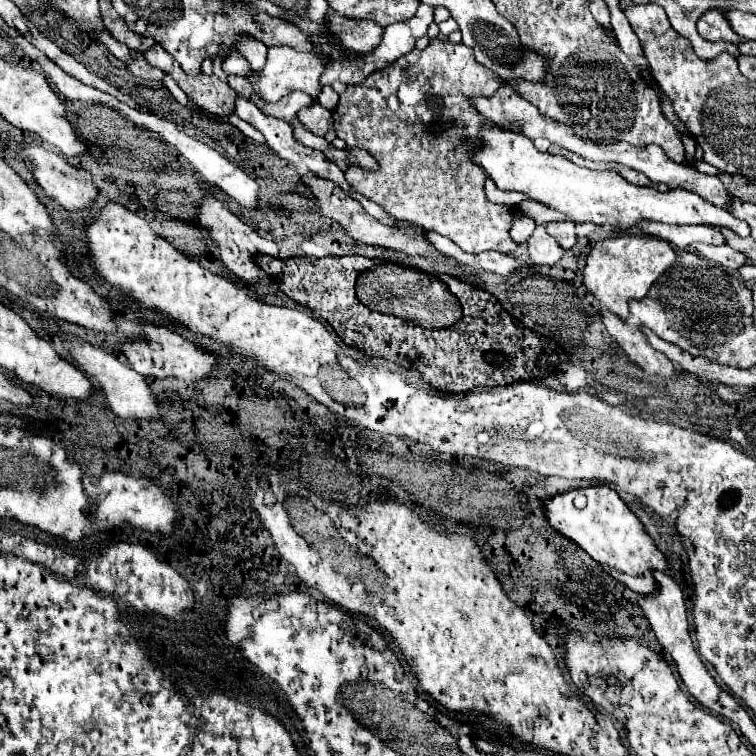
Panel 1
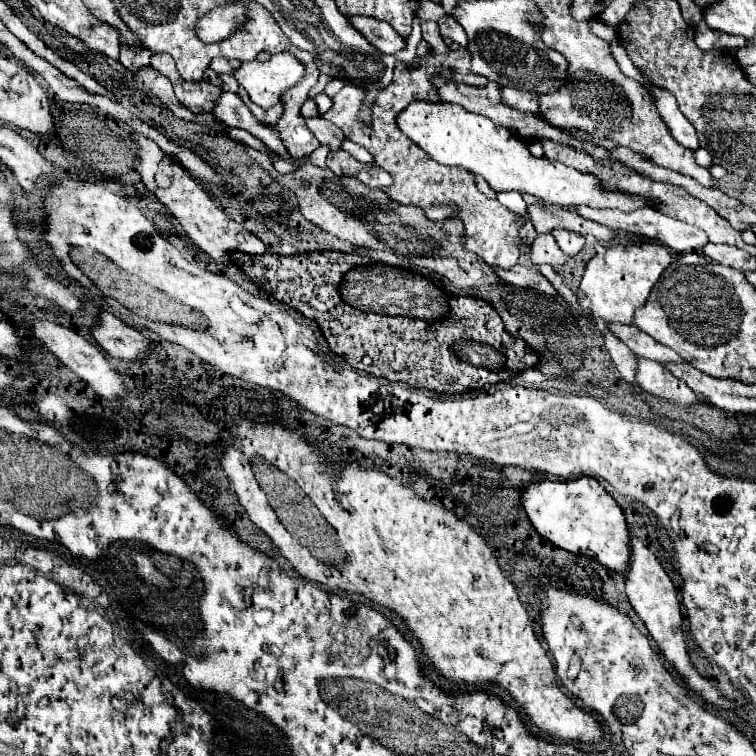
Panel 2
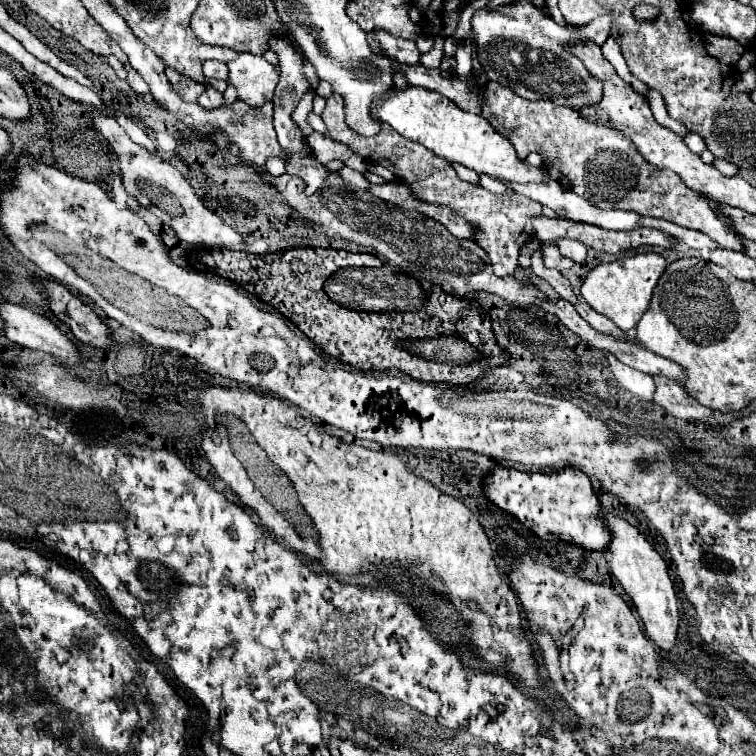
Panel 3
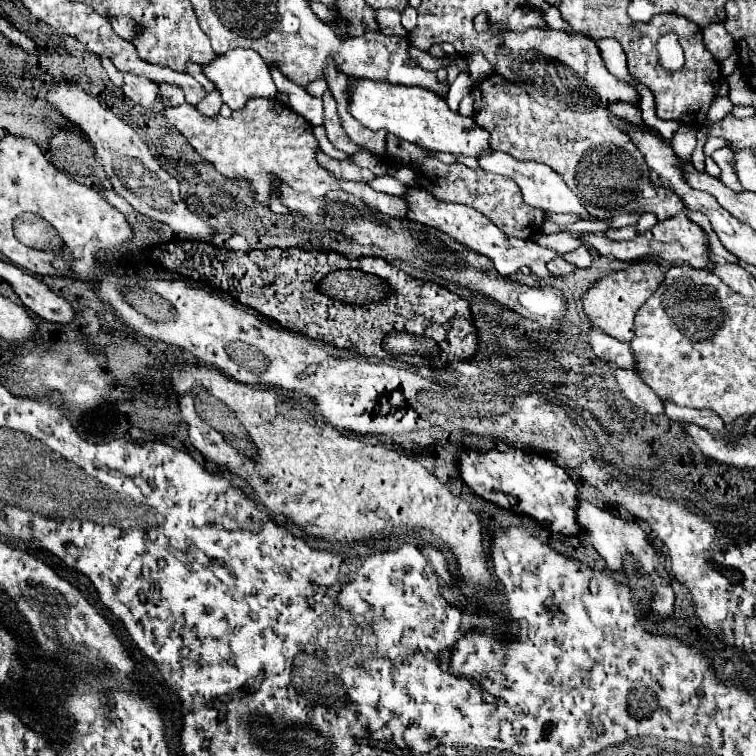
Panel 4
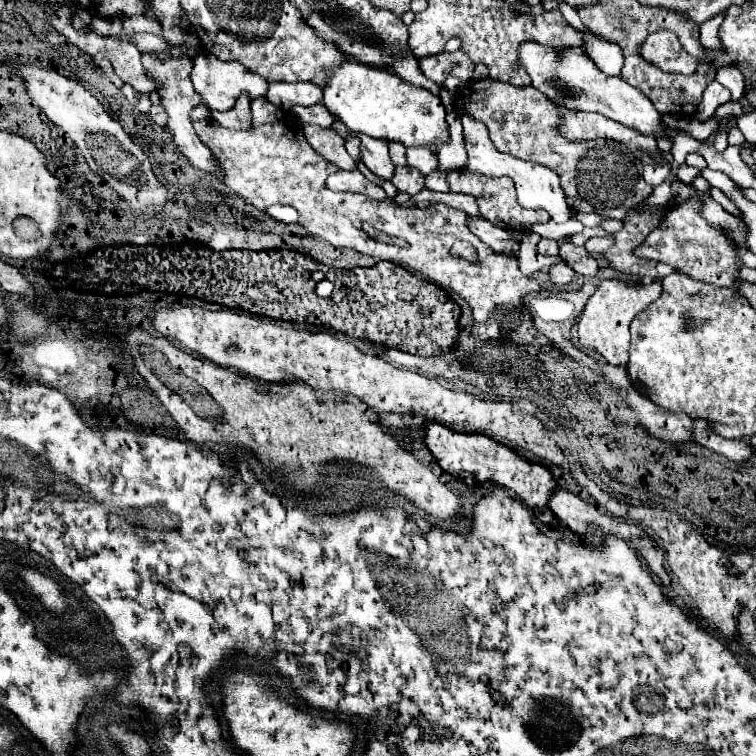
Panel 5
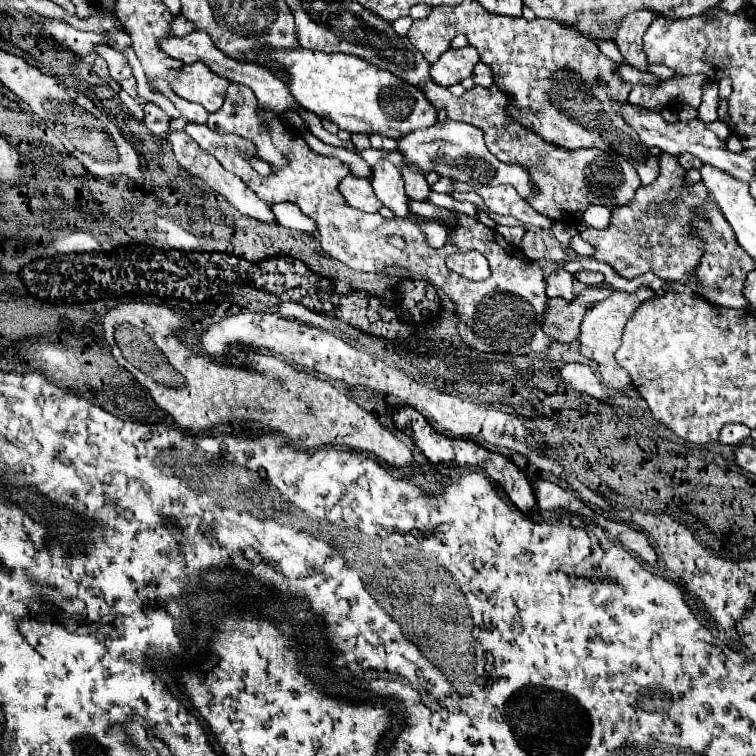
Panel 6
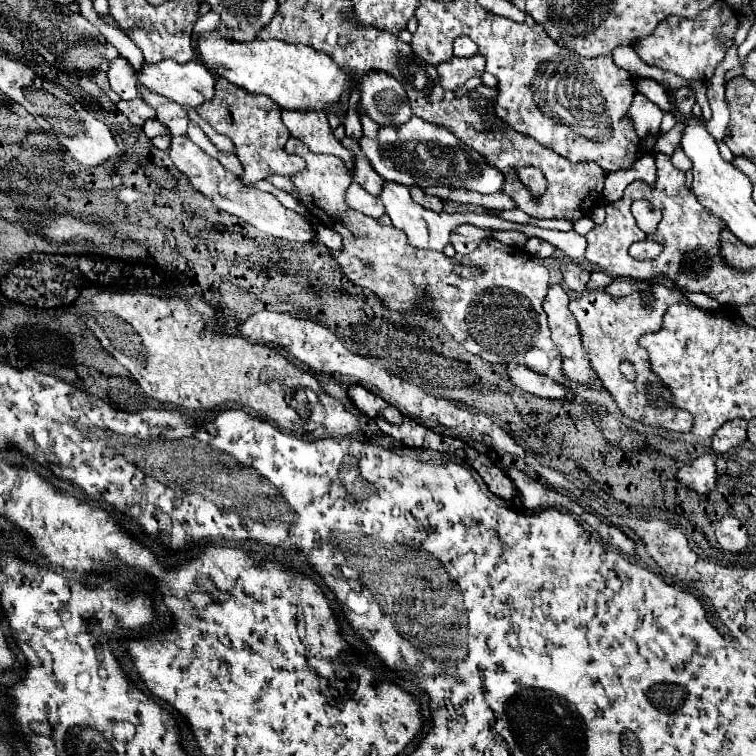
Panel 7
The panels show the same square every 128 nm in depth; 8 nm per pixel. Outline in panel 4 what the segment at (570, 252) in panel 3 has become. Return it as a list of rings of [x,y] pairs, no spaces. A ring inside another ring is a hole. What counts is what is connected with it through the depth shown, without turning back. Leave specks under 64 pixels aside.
[[[580,246],[580,248],[572,250],[572,252],[566,252],[562,258],[568,260],[570,264],[574,264],[576,268],[590,268],[592,266],[592,256],[590,256],[586,246]]]

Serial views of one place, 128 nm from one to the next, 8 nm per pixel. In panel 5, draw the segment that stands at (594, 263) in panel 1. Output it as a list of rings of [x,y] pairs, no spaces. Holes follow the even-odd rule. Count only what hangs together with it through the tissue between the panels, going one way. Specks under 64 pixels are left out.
[[[678,204],[674,210],[670,210],[666,222],[660,228],[652,230],[644,244],[636,248],[636,256],[664,262],[694,280],[738,290],[738,272],[742,266],[738,258],[738,248],[736,244],[730,244],[728,236],[724,236],[720,228],[712,228],[700,216],[700,212],[696,212],[696,204]],[[606,280],[598,286],[598,290],[590,296],[580,320],[578,320],[578,342],[582,350],[594,350],[604,356],[604,360],[612,366],[626,366],[628,362],[628,346],[630,346],[630,322],[632,318],[646,308],[656,296],[660,296],[662,286],[658,280],[646,286],[632,286],[620,280]]]

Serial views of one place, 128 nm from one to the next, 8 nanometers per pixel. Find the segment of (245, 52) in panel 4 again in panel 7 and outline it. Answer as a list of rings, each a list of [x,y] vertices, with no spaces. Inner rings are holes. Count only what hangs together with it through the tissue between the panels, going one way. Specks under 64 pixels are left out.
[[[160,60],[158,64],[142,64],[142,68],[136,72],[140,84],[150,90],[156,92],[176,104],[182,106],[192,106],[198,108],[202,106],[202,102],[210,100],[214,96],[214,78],[210,76],[210,72],[198,62],[198,60],[190,60],[186,64],[178,64],[176,60]]]

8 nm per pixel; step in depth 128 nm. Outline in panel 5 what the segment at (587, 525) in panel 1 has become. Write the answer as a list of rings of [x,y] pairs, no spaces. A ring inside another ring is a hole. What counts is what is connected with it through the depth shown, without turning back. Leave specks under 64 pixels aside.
[[[428,422],[422,428],[422,442],[430,448],[436,462],[452,476],[464,480],[468,486],[472,486],[474,482],[486,482],[486,480],[498,486],[504,486],[512,490],[534,512],[534,516],[540,522],[556,526],[556,518],[548,508],[548,496],[552,496],[552,492],[556,490],[556,482],[544,466],[524,460],[514,450],[494,442],[492,438],[486,438],[482,434],[458,434],[436,422]]]

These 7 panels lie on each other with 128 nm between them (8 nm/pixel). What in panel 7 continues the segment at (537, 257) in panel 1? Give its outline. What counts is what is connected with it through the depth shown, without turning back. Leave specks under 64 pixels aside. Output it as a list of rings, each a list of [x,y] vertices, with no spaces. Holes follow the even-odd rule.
[[[552,284],[544,298],[544,312],[548,314],[548,326],[552,332],[554,344],[560,348],[564,376],[576,384],[592,387],[590,380],[590,362],[582,348],[578,324],[568,310],[568,294],[560,284]]]

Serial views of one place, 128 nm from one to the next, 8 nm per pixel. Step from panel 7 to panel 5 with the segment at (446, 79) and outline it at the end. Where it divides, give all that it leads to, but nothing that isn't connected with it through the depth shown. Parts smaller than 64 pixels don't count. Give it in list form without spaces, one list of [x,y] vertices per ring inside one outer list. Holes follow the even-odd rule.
[[[464,50],[456,52],[440,52],[436,56],[420,58],[422,72],[436,84],[444,84],[448,76],[458,76],[462,82],[468,82],[474,72],[474,62],[468,58]]]

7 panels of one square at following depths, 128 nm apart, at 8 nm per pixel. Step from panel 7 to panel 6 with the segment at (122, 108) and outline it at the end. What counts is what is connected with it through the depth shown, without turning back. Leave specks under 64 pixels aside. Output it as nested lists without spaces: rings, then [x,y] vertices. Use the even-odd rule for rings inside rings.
[[[120,92],[120,100],[124,102],[124,106],[130,110],[130,114],[136,118],[136,120],[142,120],[142,108],[146,104],[144,98],[130,98],[126,92]]]

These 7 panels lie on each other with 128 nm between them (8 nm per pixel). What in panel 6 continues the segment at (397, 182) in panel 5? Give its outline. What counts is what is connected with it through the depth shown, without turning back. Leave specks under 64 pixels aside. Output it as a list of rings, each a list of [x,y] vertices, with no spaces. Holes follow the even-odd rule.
[[[408,168],[402,170],[402,176],[404,176],[404,182],[406,182],[406,194],[412,200],[418,200],[418,202],[428,200],[430,186],[428,186],[428,182],[426,182],[424,176],[418,176],[418,172],[412,172]]]

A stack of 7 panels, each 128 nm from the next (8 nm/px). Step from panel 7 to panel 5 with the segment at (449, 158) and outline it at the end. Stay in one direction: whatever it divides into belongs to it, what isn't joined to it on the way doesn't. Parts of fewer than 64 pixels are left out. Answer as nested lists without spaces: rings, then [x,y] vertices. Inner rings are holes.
[[[462,116],[462,132],[464,132],[466,154],[468,154],[468,160],[466,160],[468,172],[476,172],[482,176],[508,176],[508,178],[512,178],[516,184],[516,190],[518,190],[518,204],[524,208],[534,208],[534,210],[542,208],[542,210],[550,212],[554,222],[562,222],[562,218],[570,214],[568,204],[566,204],[566,196],[560,188],[560,180],[552,170],[548,170],[546,166],[540,166],[536,162],[526,162],[526,160],[520,160],[512,154],[498,152],[488,138],[488,128],[484,128],[484,124],[476,122],[470,116]]]

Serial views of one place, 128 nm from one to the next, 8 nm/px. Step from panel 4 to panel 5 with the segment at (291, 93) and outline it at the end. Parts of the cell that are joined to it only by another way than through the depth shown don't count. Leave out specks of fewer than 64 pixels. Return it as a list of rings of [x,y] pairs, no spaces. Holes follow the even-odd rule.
[[[316,104],[310,108],[292,108],[292,114],[300,122],[312,122],[322,128],[332,128],[332,124],[334,124],[334,116],[322,104]]]

